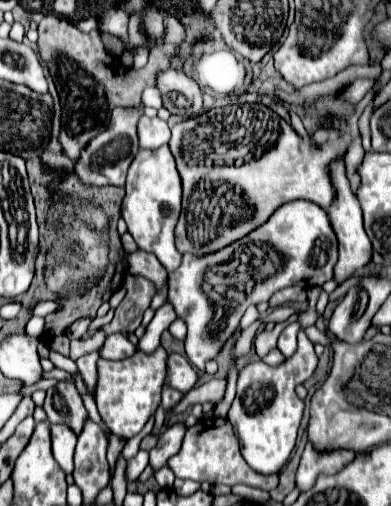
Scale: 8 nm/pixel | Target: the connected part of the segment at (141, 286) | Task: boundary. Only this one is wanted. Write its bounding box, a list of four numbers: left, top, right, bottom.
[103,274,155,334]

